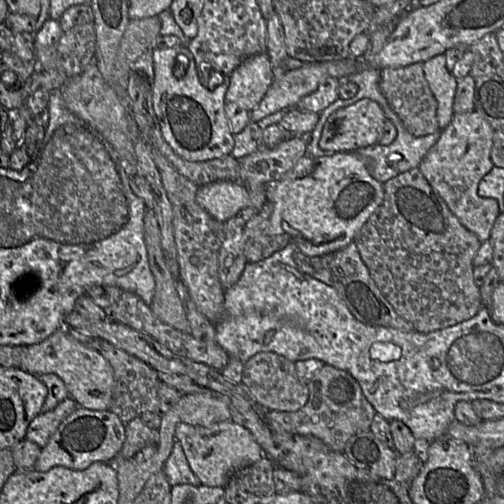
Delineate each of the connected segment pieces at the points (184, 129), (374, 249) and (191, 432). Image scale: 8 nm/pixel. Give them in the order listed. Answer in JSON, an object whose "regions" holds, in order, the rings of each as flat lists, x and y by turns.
{"regions":[[[185,45,153,50,153,63,153,108,162,136,173,151,190,162,207,161,231,154,234,148,234,134,225,114,225,94,230,76,225,76,224,81,212,91,205,88,199,81,195,59]],[[419,167,401,173,383,184,382,204,355,235,361,258,386,300,419,333,449,328,471,319,482,307,480,288,473,278,473,260,481,242,451,212,431,188]],[[231,420,207,427,179,423,175,429,175,439,182,447,189,467,204,486,224,487,234,473,264,457,252,434]]]}

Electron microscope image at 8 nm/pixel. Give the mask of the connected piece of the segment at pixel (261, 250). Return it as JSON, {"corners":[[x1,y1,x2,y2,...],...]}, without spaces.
{"corners":[[267,202,244,227,244,252,250,263,262,261,284,249,289,240,283,235,269,234,269,216,273,205]]}

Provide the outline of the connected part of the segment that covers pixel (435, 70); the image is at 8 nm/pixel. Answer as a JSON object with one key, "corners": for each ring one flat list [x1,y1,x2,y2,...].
{"corners":[[443,54,424,62,423,71,437,100,437,120,439,129,443,130,453,118,453,104,458,80,447,69,446,58]]}

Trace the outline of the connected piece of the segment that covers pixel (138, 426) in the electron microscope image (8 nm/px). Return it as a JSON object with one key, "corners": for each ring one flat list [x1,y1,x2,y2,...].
{"corners":[[139,417,125,424,125,440,120,452,115,457,133,458,145,447,156,446,159,441,158,429,150,429]]}

